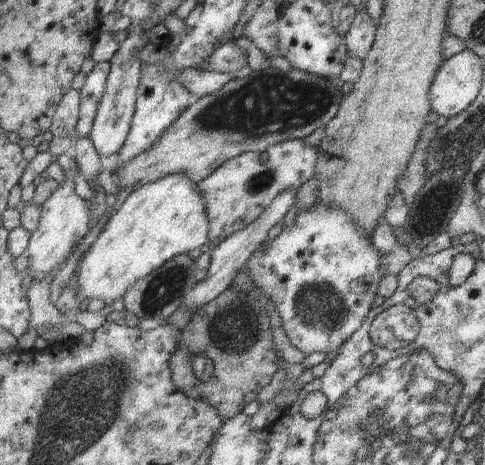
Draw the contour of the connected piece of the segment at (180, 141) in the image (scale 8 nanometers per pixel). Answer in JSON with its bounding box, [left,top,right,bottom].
[113,67,349,192]

